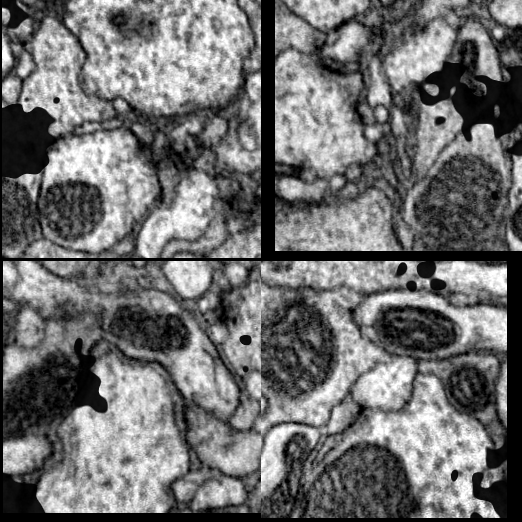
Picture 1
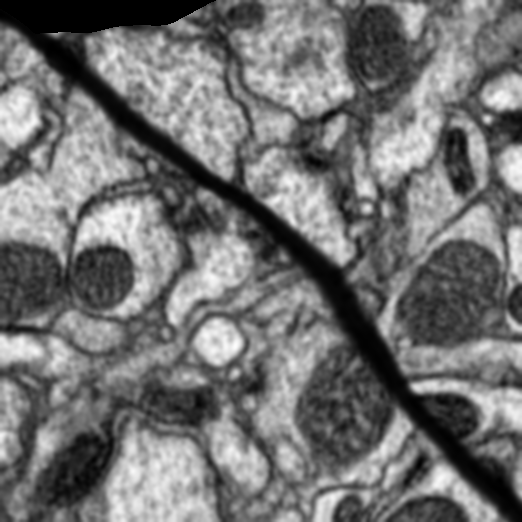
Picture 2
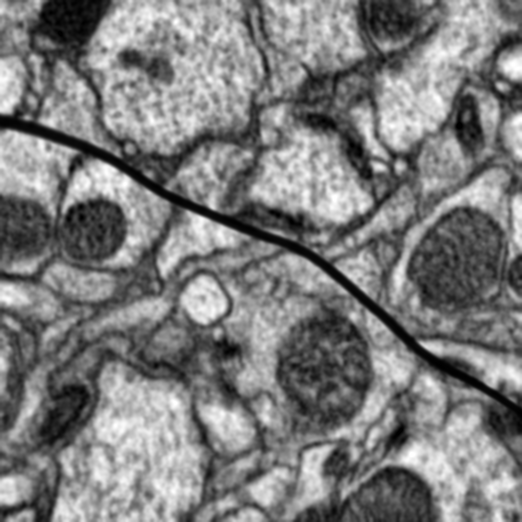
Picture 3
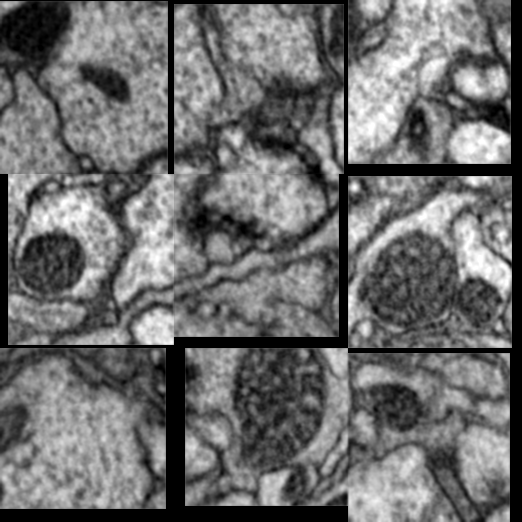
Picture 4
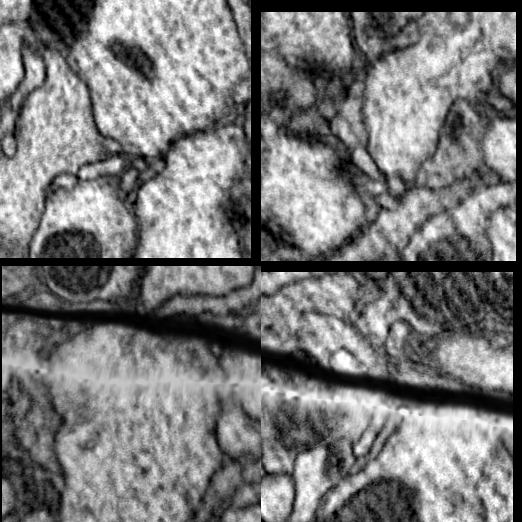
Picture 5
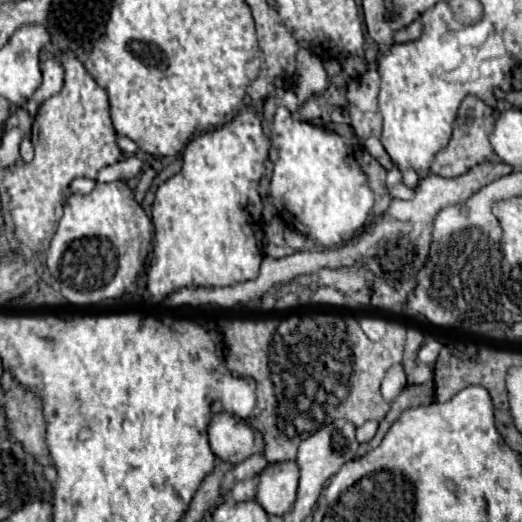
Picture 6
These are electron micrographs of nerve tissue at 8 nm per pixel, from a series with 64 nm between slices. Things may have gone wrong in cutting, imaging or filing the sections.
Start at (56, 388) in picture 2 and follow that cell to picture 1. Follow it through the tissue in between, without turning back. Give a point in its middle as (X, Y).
(30, 325)

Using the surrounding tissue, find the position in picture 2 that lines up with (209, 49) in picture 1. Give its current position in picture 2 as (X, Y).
(202, 144)

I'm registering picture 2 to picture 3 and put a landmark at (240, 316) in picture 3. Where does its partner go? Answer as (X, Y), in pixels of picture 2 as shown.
(258, 351)

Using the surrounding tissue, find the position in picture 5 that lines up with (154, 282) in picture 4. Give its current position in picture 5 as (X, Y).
(183, 288)

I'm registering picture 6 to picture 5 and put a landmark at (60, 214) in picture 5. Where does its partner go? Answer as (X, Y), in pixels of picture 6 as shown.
(78, 217)

